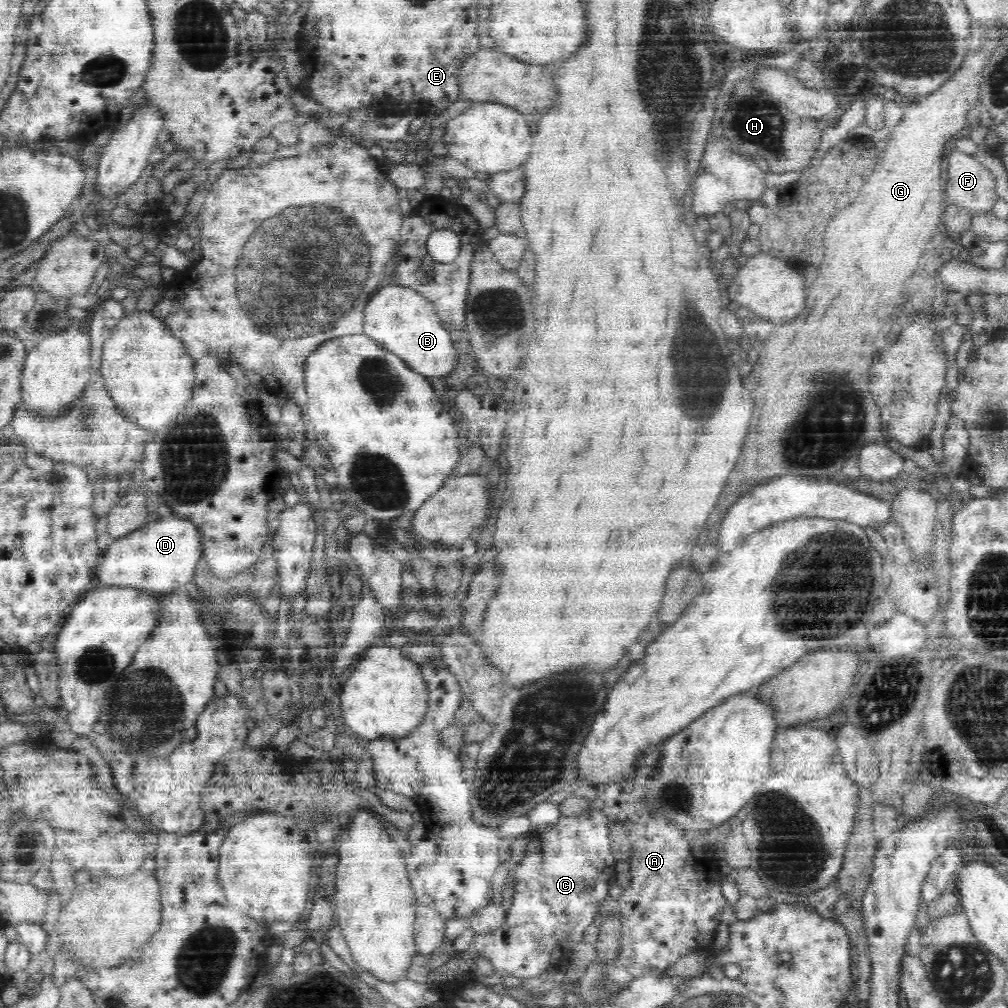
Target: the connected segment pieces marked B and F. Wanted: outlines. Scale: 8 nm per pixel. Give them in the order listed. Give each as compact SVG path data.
M387 285L368 301L364 309L363 332L424 376L446 376L454 372L458 357L452 348L452 335L444 328L435 305L408 287Z
M950 149L945 160L944 203L960 208L965 208L973 215L987 213L993 210L993 206L1000 197L996 193L996 181L992 172L975 156Z

